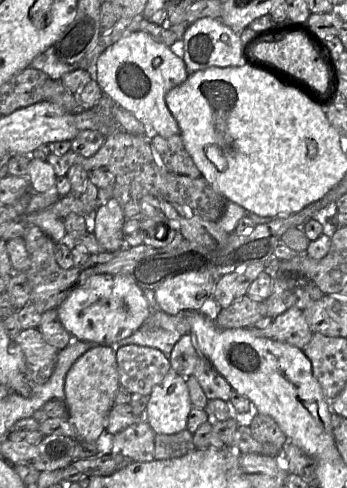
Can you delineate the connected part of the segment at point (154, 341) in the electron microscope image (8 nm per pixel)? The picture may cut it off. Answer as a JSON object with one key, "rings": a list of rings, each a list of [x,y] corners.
{"rings":[[[141,327],[131,336],[110,346],[117,350],[121,346],[135,344],[158,349],[169,357],[181,336],[176,331]]]}

